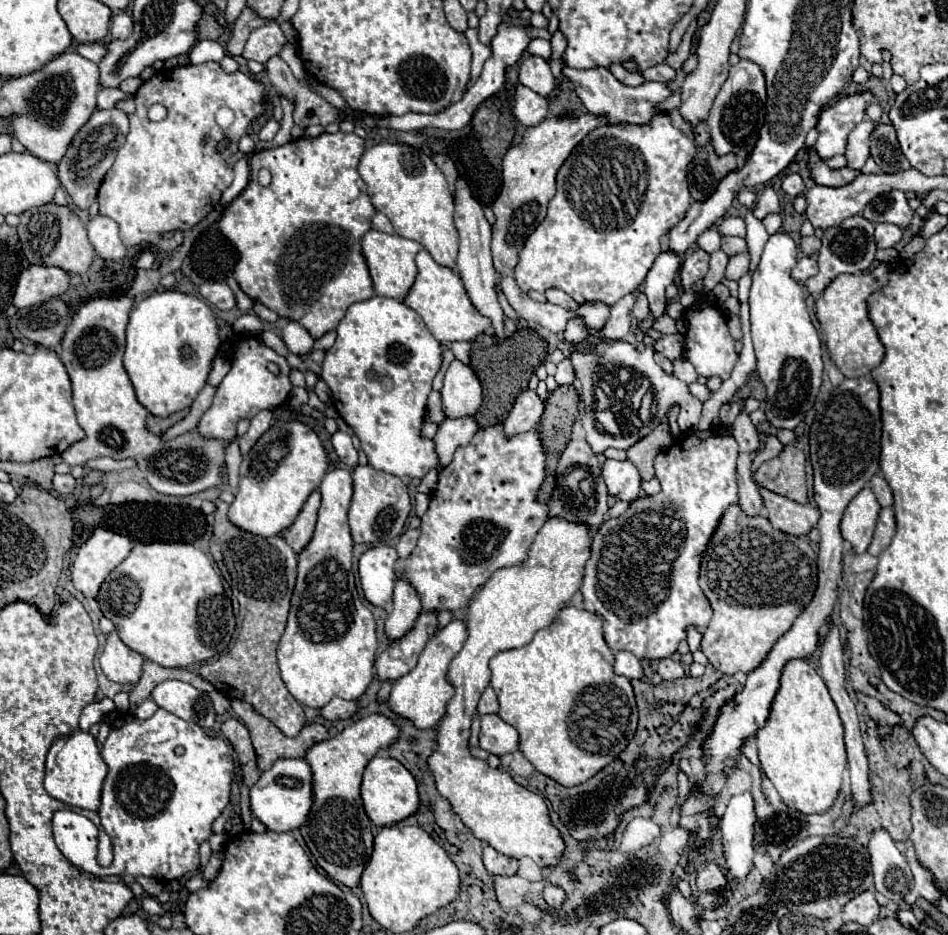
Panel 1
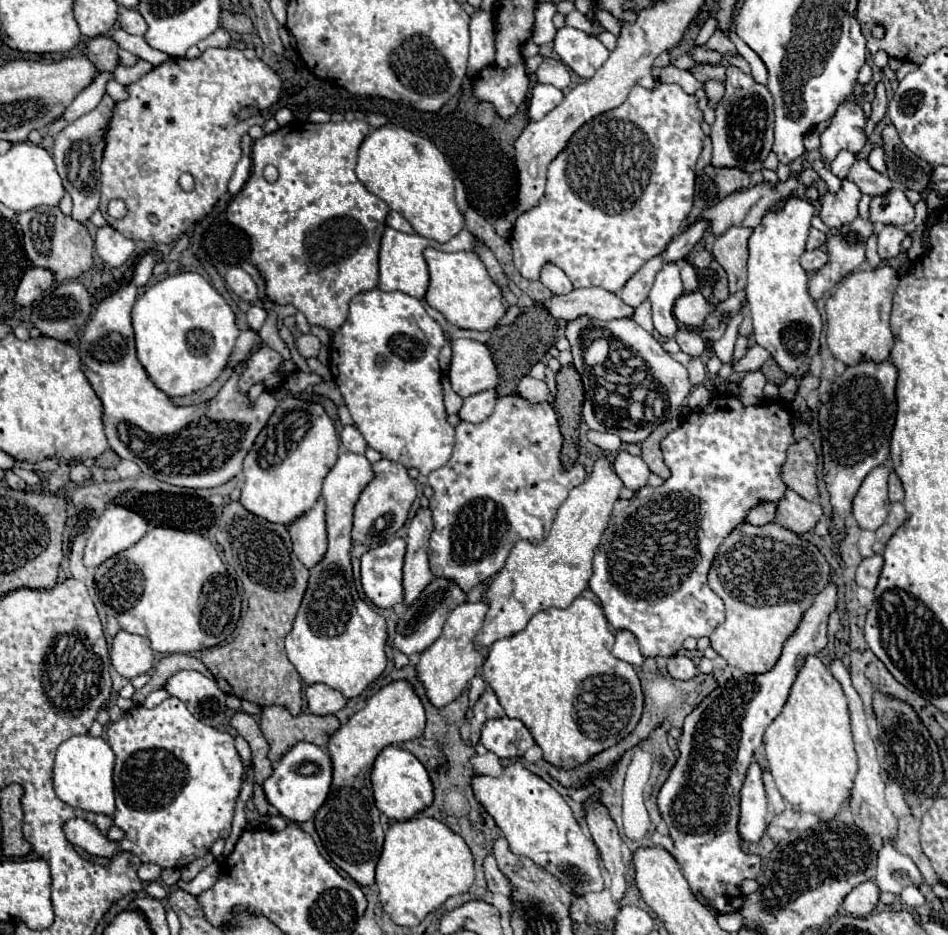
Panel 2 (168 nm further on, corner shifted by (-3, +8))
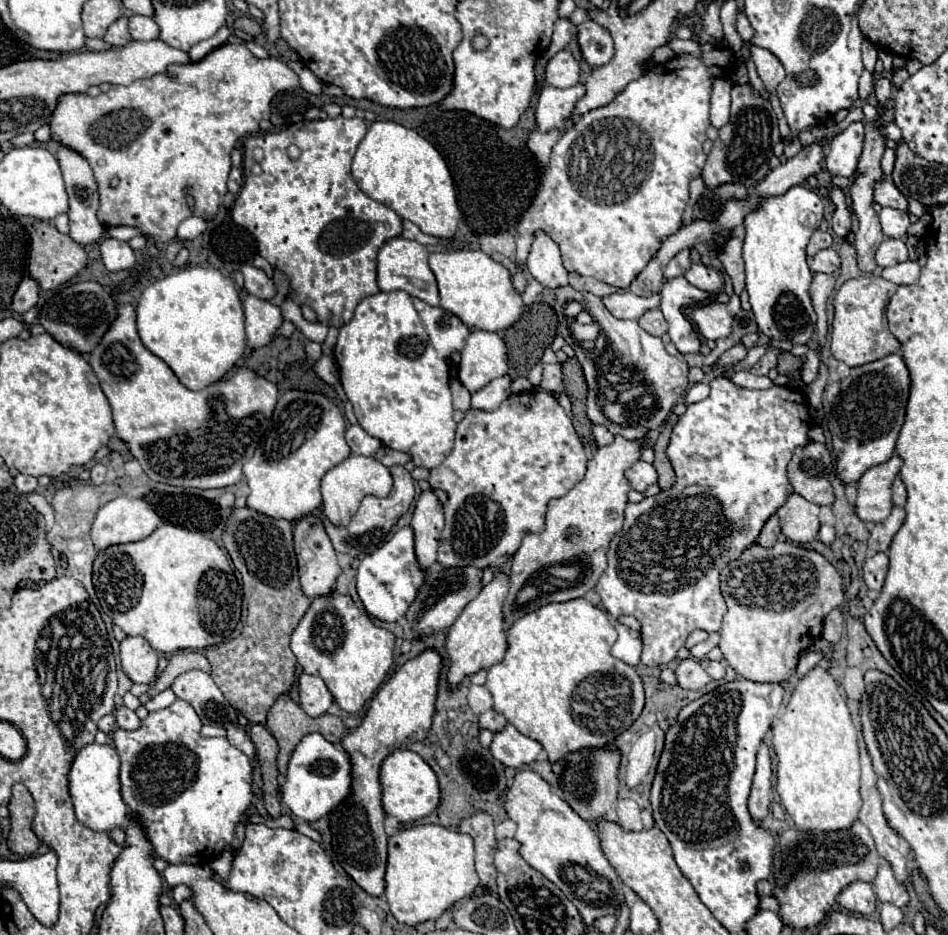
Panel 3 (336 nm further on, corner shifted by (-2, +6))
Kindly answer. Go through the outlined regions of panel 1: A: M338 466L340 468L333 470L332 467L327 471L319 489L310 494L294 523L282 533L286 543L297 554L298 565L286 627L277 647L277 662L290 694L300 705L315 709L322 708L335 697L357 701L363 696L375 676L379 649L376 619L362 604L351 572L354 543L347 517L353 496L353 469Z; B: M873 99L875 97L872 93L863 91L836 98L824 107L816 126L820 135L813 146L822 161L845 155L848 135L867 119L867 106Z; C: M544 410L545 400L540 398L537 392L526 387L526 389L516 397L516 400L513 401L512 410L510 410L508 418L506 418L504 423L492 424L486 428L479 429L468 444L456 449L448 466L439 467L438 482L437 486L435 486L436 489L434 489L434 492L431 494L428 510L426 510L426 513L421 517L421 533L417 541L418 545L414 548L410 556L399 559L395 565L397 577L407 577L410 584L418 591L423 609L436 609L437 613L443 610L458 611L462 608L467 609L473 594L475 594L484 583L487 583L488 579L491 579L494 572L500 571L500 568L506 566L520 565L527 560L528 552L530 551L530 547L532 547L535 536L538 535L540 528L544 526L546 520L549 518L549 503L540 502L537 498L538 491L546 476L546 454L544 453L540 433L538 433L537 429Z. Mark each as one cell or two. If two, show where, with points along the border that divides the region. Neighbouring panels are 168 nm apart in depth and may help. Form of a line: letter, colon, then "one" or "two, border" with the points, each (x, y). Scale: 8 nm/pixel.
A: two, border (319, 489), (320, 504), (317, 509), (317, 517), (311, 540), (297, 554)
B: one
C: two, border (503, 423), (503, 431), (509, 436), (528, 429), (536, 429)

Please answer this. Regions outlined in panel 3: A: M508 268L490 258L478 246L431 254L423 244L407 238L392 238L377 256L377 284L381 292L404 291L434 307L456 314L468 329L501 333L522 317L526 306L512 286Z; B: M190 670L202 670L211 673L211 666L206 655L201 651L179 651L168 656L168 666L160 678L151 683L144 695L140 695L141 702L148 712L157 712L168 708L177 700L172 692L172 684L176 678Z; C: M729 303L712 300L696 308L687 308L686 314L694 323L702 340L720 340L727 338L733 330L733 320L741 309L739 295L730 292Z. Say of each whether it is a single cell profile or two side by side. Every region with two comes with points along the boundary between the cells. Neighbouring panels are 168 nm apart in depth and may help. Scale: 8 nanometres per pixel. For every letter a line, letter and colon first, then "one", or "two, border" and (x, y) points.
A: two, border (430, 253), (427, 261), (435, 277), (439, 306)
B: two, border (170, 689), (163, 689), (143, 703)
C: one

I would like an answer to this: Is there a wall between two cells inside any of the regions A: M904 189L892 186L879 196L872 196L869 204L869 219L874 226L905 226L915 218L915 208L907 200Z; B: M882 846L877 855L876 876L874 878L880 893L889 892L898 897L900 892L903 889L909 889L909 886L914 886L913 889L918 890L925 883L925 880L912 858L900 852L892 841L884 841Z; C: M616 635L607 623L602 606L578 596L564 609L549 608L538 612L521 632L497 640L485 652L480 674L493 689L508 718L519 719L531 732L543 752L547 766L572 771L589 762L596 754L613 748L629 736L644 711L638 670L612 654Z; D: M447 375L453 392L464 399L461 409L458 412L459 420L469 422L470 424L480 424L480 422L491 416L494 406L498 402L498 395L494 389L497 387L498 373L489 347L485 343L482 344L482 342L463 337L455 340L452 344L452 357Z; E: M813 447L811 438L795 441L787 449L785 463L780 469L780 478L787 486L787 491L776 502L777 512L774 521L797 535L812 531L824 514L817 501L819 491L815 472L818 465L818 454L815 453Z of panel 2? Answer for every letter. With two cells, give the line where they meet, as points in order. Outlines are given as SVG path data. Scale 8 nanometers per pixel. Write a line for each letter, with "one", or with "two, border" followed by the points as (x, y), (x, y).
A: one
B: one
C: one
D: two, border (493, 389), (485, 389), (463, 398)
E: two, border (787, 488), (793, 489), (806, 499), (816, 500)

